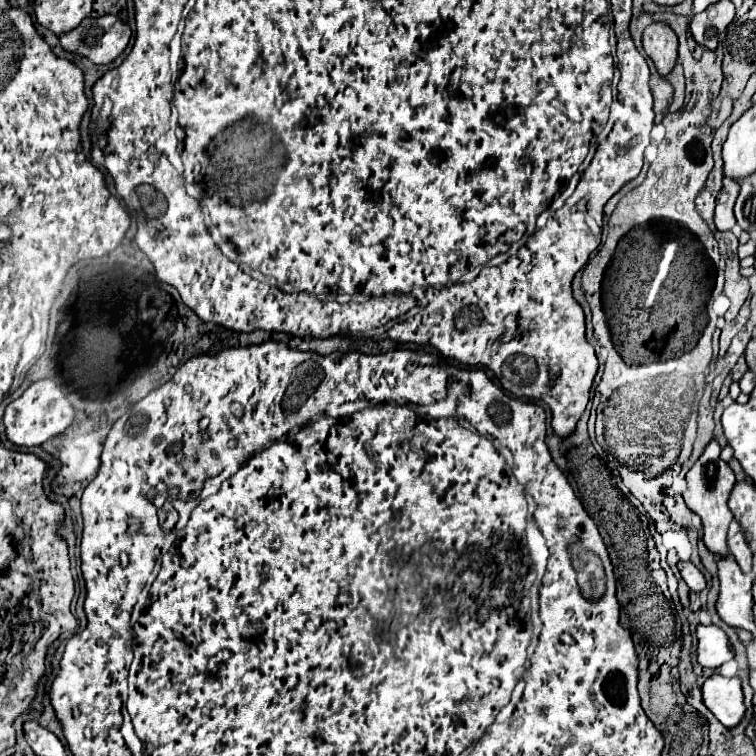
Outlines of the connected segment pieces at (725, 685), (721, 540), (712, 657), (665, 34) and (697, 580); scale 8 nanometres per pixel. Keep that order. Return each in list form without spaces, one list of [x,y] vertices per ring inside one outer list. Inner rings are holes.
[[[719,673],[711,675],[703,687],[703,703],[713,715],[727,727],[739,725],[739,721],[745,715],[745,705],[743,705],[743,691],[741,691],[741,681],[739,677],[723,677]]]
[[[711,441],[707,445],[705,453],[701,455],[701,459],[687,473],[687,489],[683,493],[683,499],[685,499],[687,507],[693,513],[697,513],[703,521],[703,533],[705,533],[703,543],[705,543],[705,547],[717,557],[727,557],[729,555],[727,529],[729,529],[729,523],[733,519],[733,513],[727,507],[727,501],[729,501],[729,493],[733,491],[733,485],[735,485],[735,475],[733,475],[731,467],[725,461],[721,461],[719,453],[721,453],[719,443]]]
[[[697,625],[697,663],[703,667],[711,667],[717,669],[721,667],[725,661],[733,659],[733,649],[729,645],[729,639],[725,635],[723,629],[719,629],[717,625]]]
[[[665,23],[649,25],[643,33],[643,49],[653,59],[661,77],[671,73],[671,69],[679,57],[677,55],[679,41],[669,25],[665,25]]]
[[[679,561],[677,569],[679,569],[681,577],[685,579],[685,583],[689,585],[691,591],[701,593],[705,589],[705,577],[703,577],[703,573],[691,561]]]

